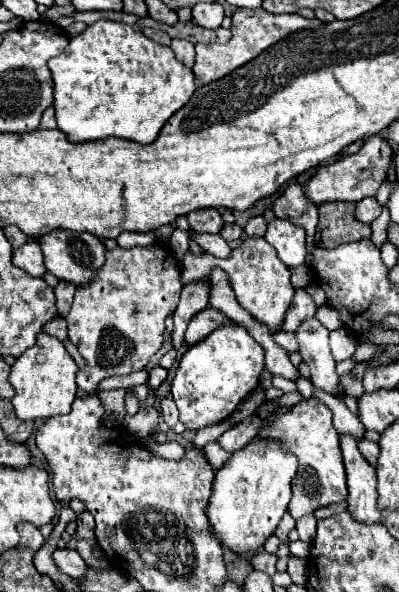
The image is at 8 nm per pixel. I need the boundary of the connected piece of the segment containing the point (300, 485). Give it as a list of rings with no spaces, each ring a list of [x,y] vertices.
[[[312,397],[294,405],[290,413],[278,415],[268,427],[264,427],[260,431],[260,437],[284,441],[284,447],[292,451],[300,461],[296,479],[292,481],[292,499],[288,505],[294,519],[300,519],[320,507],[344,501],[348,497],[346,473],[338,445],[338,431],[332,425],[332,411],[324,403]]]

